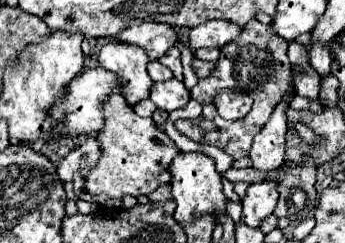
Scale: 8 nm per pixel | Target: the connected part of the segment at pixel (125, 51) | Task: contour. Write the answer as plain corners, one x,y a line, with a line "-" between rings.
108,43
102,47
98,61
102,69
116,73
122,95
130,107
140,103
142,99
148,99
152,79
148,79
146,65
150,59
148,55
144,55
144,51
140,51
140,47

